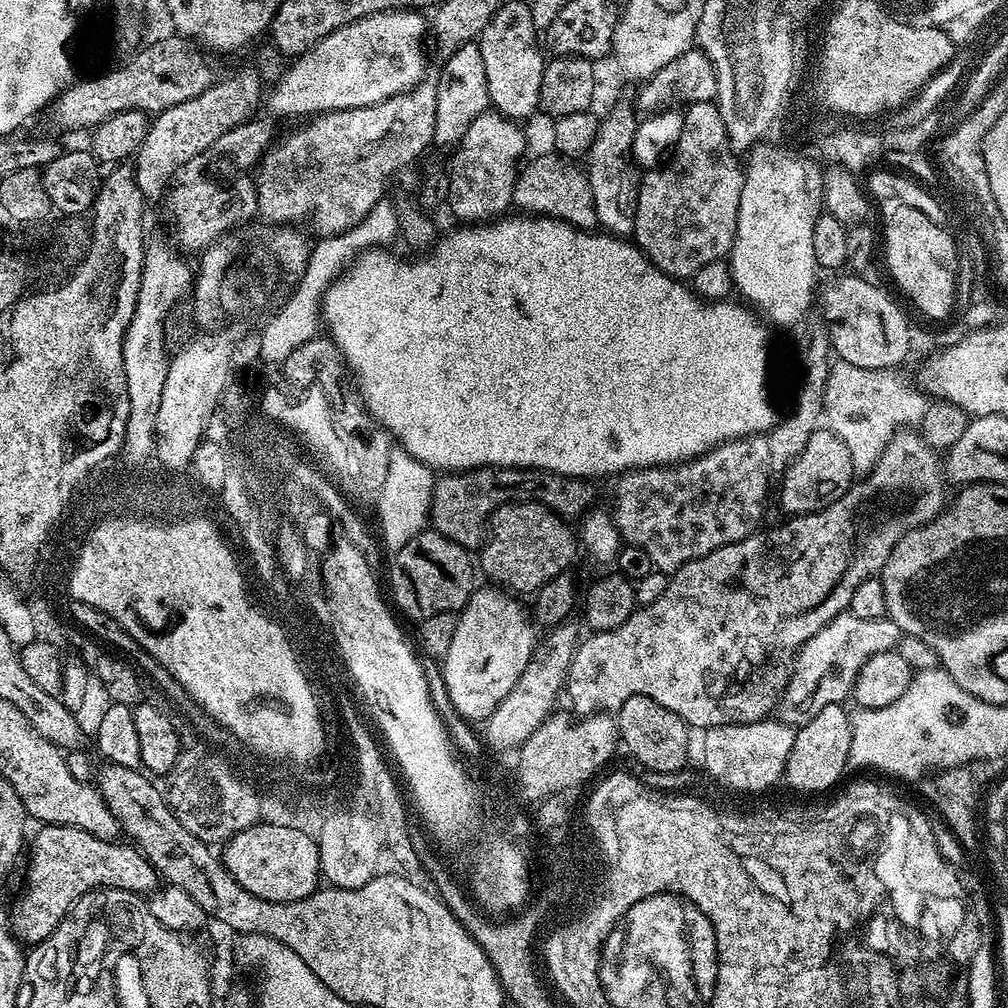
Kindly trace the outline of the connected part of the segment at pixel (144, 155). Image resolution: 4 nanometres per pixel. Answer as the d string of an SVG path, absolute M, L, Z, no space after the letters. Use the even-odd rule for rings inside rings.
M255 67L240 68L233 76L217 79L198 98L190 98L186 102L178 102L178 106L170 106L166 110L155 113L149 123L148 133L142 146L134 157L134 175L138 190L145 201L152 202L165 195L172 187L176 173L183 168L190 158L202 154L206 146L218 142L222 134L231 128L245 123L255 112L256 106L261 105L262 81Z

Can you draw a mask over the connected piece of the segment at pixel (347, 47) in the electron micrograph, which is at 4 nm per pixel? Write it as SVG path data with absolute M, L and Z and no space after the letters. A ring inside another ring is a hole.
M393 10L363 16L334 30L309 52L289 63L286 74L271 85L266 106L276 116L312 118L325 112L361 108L409 92L426 75L426 20L416 10Z

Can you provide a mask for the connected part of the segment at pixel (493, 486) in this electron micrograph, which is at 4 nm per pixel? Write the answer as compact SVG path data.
M478 468L471 472L444 474L432 487L430 524L435 531L461 544L463 548L476 550L485 543L492 513L503 504L535 502L558 516L580 518L595 505L592 503L596 500L596 492L588 484L591 483L584 478L559 476L530 468Z

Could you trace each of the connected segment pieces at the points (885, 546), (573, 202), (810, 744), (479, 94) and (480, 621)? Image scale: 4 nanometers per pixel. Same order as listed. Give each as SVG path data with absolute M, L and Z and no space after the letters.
M901 430L897 432L886 446L882 458L878 458L878 462L869 470L867 476L857 479L847 494L838 498L838 502L834 502L834 506L826 506L826 510L812 512L808 516L792 516L781 528L768 528L765 532L757 530L744 540L727 544L702 558L686 562L676 572L671 573L666 590L662 590L659 598L652 604L637 607L632 616L626 618L622 626L618 626L618 630L592 632L585 640L583 637L577 643L576 653L570 662L566 681L566 696L572 699L573 709L571 708L571 711L577 717L594 716L597 712L612 714L623 706L626 698L645 696L654 698L654 702L658 702L658 706L666 706L666 710L674 710L674 714L678 714L678 718L682 718L692 730L696 728L707 730L714 726L733 723L739 717L736 715L747 706L748 700L754 699L760 692L760 676L756 671L768 676L772 668L778 667L779 664L787 665L800 651L801 646L810 638L814 638L818 630L822 630L822 626L826 626L840 612L848 611L850 598L854 598L854 590L858 590L858 586L862 586L864 580L883 572L884 563L890 558L894 546L898 546L898 542L905 534L915 528L921 528L923 524L933 523L945 511L946 501L944 502L944 499L947 498L948 492L944 489L944 484L946 485L946 473L942 467L941 457L933 448L926 446L919 431Z
M556 154L551 155L540 156L529 164L527 161L516 173L513 205L524 214L550 216L553 220L565 220L576 228L595 229L597 222L594 194L590 190L587 171L571 159L561 158Z
M839 704L826 706L826 710L814 714L814 718L810 718L810 722L796 728L794 746L790 749L790 758L786 762L786 770L783 774L783 779L786 784L788 780L790 787L797 788L800 792L824 792L827 788L834 787L836 783L838 783L837 785L841 783L840 775L843 774L844 768L849 767L848 755L850 754L850 742L852 741L852 721L849 713L844 713L844 710Z
M471 42L454 51L452 57L443 61L438 75L438 110L434 122L434 141L439 144L459 145L462 134L470 130L470 122L483 112L489 111L490 101L486 86L486 66L482 62L479 43Z
M487 586L488 588L477 587L473 591L472 597L466 602L466 606L461 608L456 616L456 629L454 630L454 638L450 641L450 650L444 656L442 661L442 669L446 690L449 691L450 701L453 702L457 708L458 714L467 719L469 722L487 721L490 714L494 714L494 710L502 702L502 698L506 698L506 694L510 694L510 690L514 690L514 682L518 682L518 678L522 678L522 670L526 670L526 662L530 662L533 650L536 649L538 643L538 635L536 636L537 629L534 627L533 621L530 619L530 612L519 604L517 597L507 590L501 590L496 586Z

